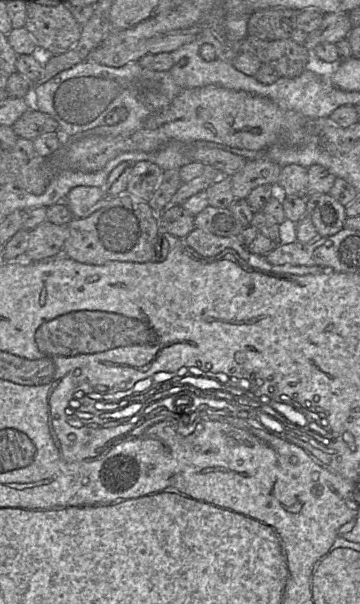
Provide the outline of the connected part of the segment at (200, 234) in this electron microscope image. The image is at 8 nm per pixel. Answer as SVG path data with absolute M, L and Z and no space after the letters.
M194 228L183 239L184 243L204 257L213 257L222 251L230 250L248 261L251 253L244 247L240 237L221 237L202 229Z

